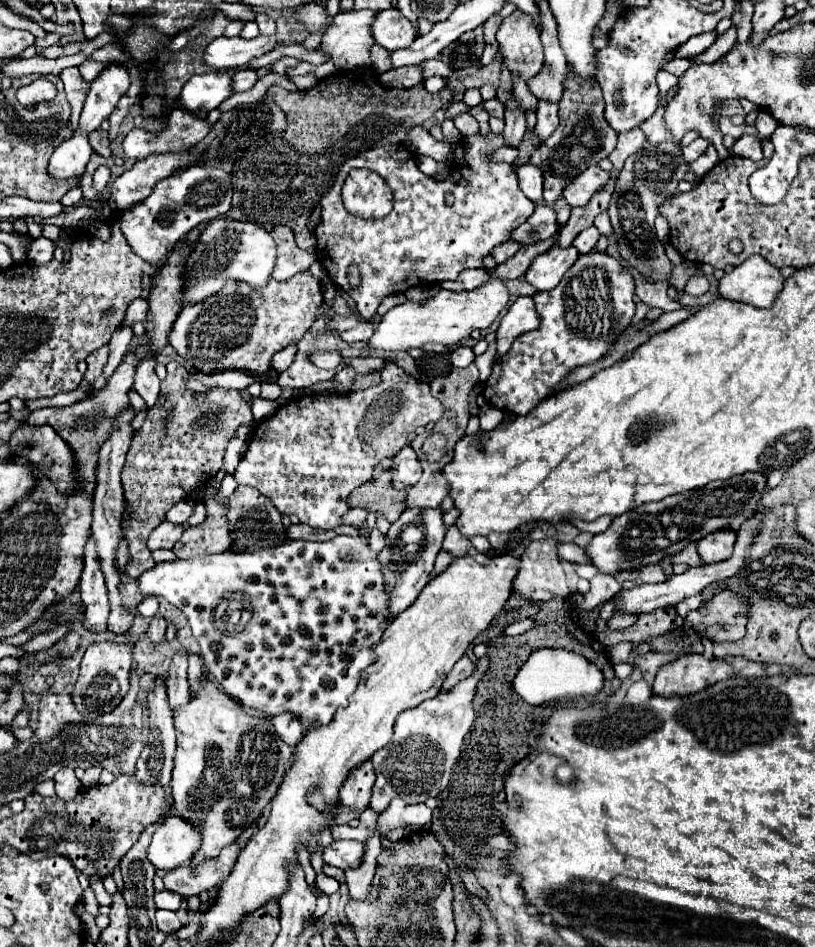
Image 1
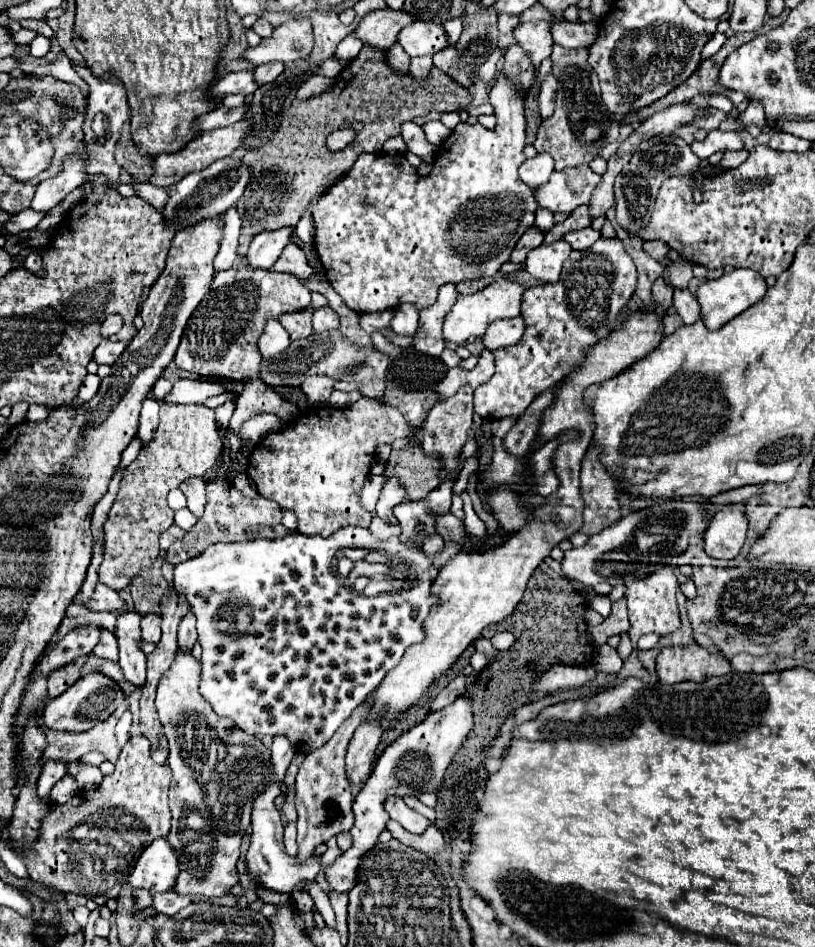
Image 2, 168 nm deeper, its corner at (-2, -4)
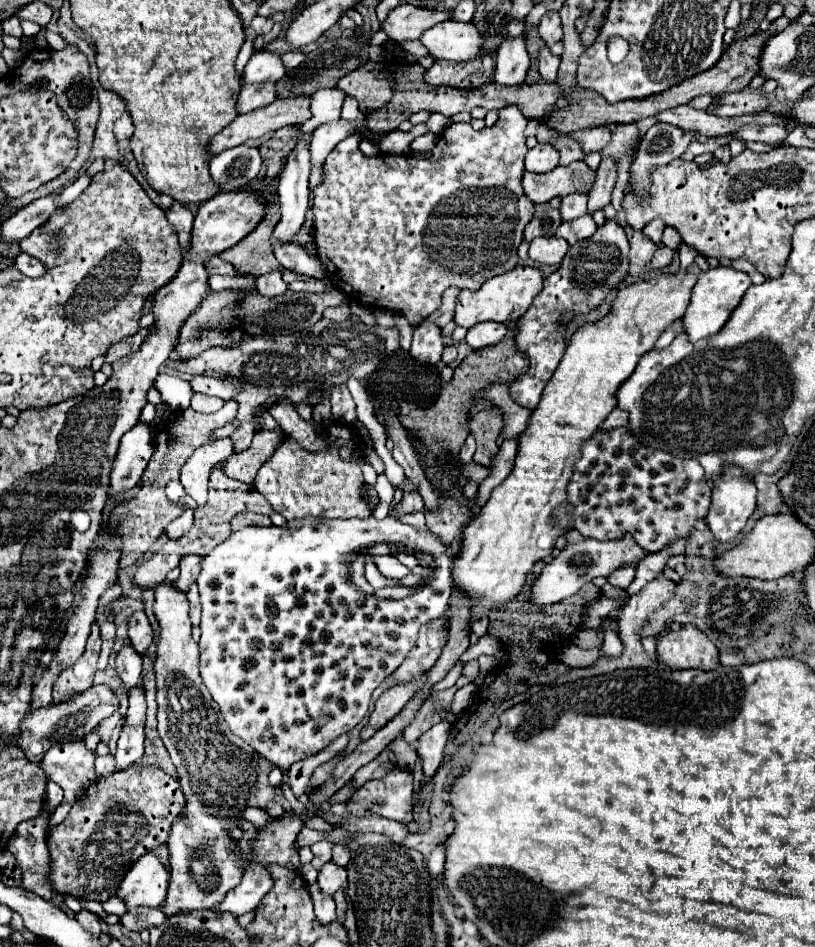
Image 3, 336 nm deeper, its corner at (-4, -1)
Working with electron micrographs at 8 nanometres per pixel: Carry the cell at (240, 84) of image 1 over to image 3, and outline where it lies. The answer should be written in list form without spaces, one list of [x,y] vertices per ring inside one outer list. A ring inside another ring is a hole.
[[[294,49],[294,51],[284,53],[284,55],[282,55],[282,59],[284,59],[284,65],[286,65],[288,69],[294,69],[294,67],[298,67],[298,65],[306,59],[306,53],[304,53],[304,51]]]

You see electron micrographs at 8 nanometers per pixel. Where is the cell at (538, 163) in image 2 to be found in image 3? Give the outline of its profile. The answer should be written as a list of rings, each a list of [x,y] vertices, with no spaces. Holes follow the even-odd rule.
[[[538,143],[526,153],[526,169],[532,173],[552,171],[558,165],[558,149],[552,143]]]

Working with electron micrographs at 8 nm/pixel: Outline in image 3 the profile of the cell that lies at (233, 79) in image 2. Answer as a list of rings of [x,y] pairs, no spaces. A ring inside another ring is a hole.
[[[260,51],[254,53],[248,65],[244,67],[244,83],[276,83],[284,77],[286,67],[278,53]]]

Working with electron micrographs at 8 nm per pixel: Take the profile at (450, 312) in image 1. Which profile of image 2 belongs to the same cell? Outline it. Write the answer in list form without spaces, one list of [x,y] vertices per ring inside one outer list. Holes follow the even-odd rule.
[[[502,278],[498,282],[492,282],[484,290],[478,290],[478,292],[474,292],[470,296],[460,296],[458,302],[444,316],[444,326],[442,326],[444,342],[462,346],[470,336],[480,338],[494,320],[520,316],[518,304],[522,302],[522,292],[524,292],[524,288],[514,278]]]

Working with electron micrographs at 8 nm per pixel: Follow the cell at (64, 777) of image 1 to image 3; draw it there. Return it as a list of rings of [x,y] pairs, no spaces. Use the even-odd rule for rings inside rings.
[[[48,781],[48,787],[46,787],[46,801],[44,801],[44,807],[46,807],[48,811],[52,811],[52,809],[56,809],[56,807],[58,807],[60,803],[62,803],[62,791],[60,791],[60,787],[56,787],[56,783]]]

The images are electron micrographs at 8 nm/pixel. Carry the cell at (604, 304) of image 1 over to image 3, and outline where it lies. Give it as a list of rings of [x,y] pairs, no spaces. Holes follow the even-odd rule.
[[[606,219],[606,223],[598,227],[598,231],[590,239],[572,245],[558,269],[544,279],[544,289],[536,295],[532,307],[518,321],[520,331],[516,333],[516,345],[530,359],[528,371],[520,375],[514,383],[510,383],[512,399],[518,405],[530,411],[536,409],[542,389],[550,381],[564,355],[566,327],[558,325],[558,317],[566,311],[574,311],[574,315],[590,313],[606,299],[610,291],[614,291],[614,287],[620,287],[622,279],[628,275],[628,249],[630,245],[624,229],[618,225],[616,219]]]

